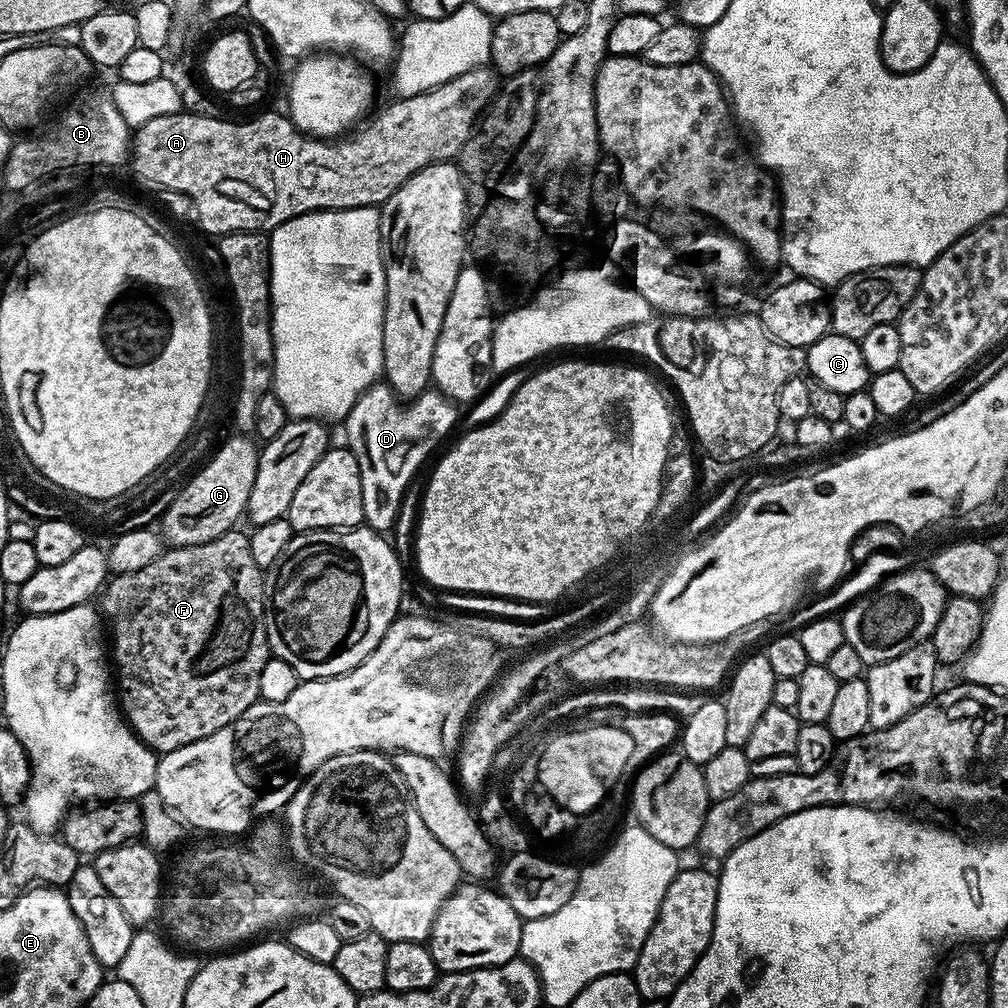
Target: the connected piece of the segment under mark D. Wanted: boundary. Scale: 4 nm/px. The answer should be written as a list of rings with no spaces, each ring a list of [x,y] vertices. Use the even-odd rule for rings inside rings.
[[[377,382],[367,388],[354,402],[348,415],[342,421],[346,446],[354,454],[360,471],[362,482],[362,510],[364,511],[364,524],[373,532],[388,534],[400,516],[400,503],[404,500],[404,491],[408,483],[416,476],[416,471],[424,464],[424,459],[439,446],[440,440],[448,436],[448,431],[456,424],[457,405],[439,390],[429,390],[413,400],[403,401],[392,393],[387,383]]]

